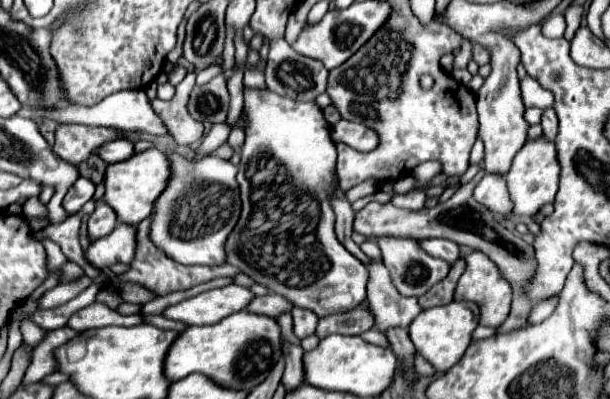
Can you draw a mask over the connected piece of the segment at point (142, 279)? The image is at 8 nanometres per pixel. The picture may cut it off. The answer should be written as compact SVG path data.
M152 216L144 218L138 226L138 236L140 236L140 246L136 250L136 258L132 260L132 264L128 266L128 270L124 274L118 274L118 282L132 282L132 284L140 284L146 290L154 292L156 296L166 296L170 292L176 290L188 290L196 284L208 282L212 278L220 278L220 276L236 276L240 274L240 270L236 270L236 266L232 264L224 264L224 266L184 266L174 262L170 256L166 256L158 246L154 246L154 242L150 240L150 220Z

